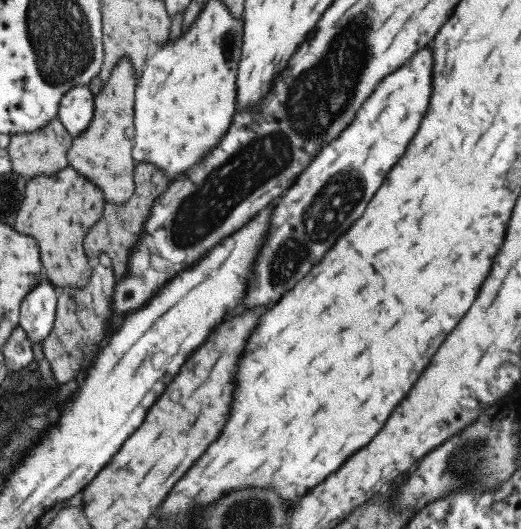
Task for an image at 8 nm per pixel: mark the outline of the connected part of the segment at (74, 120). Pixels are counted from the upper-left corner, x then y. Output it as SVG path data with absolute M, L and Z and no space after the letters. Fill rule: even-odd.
M76 85L67 90L57 106L57 119L74 138L90 122L93 113L93 95L87 85Z

